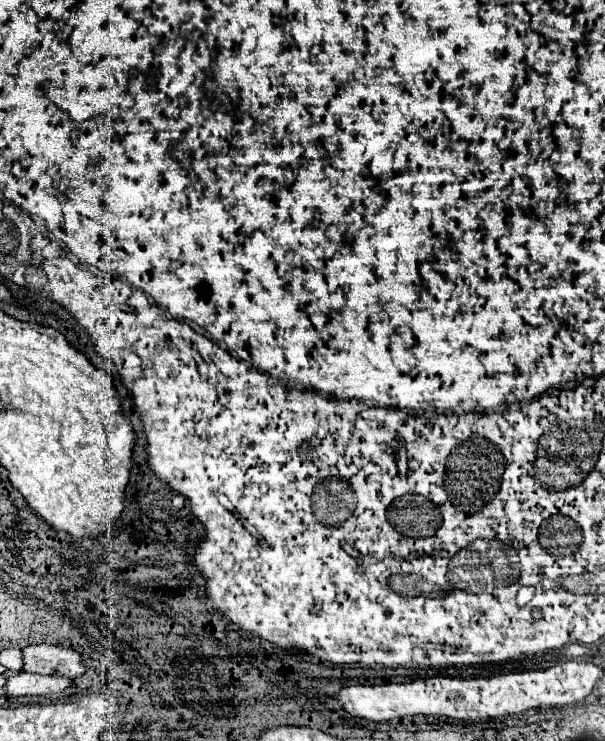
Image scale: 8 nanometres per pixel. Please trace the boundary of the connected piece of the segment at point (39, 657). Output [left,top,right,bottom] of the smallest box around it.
[22,645,86,679]

